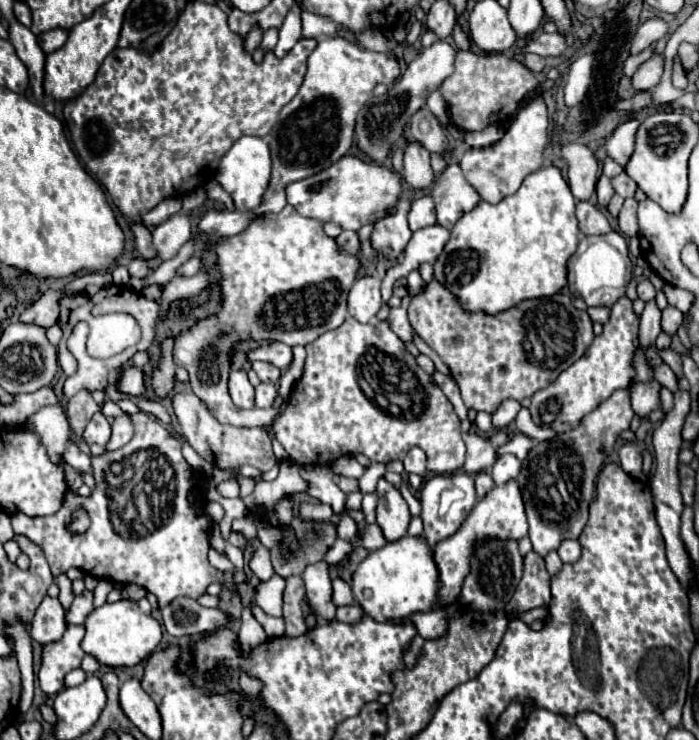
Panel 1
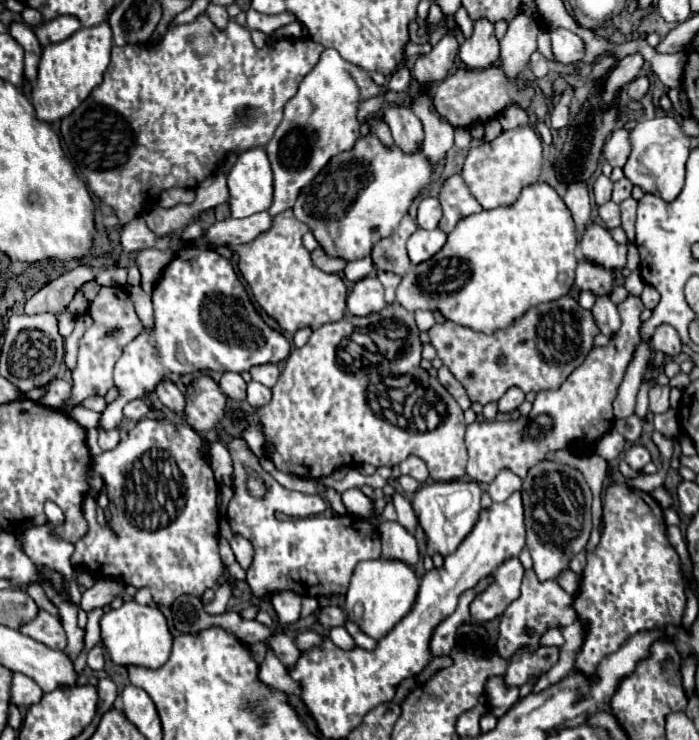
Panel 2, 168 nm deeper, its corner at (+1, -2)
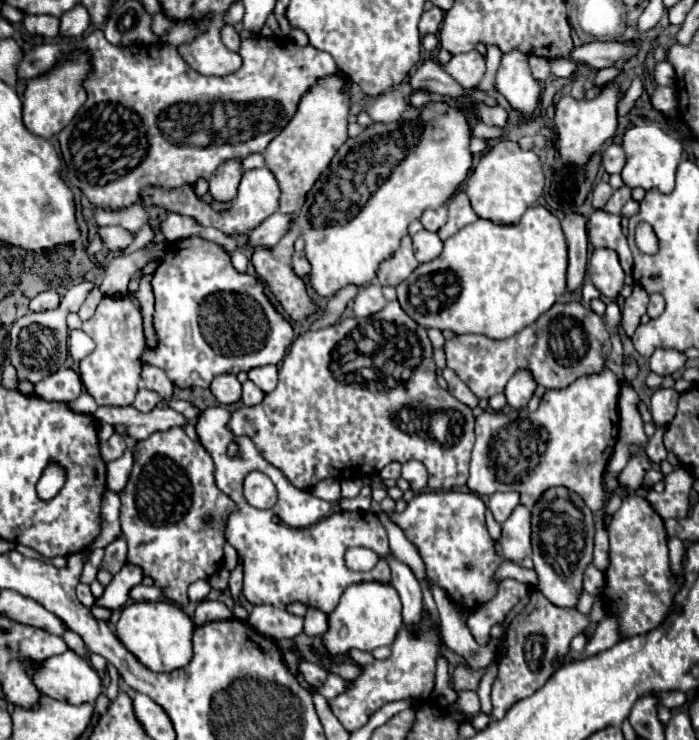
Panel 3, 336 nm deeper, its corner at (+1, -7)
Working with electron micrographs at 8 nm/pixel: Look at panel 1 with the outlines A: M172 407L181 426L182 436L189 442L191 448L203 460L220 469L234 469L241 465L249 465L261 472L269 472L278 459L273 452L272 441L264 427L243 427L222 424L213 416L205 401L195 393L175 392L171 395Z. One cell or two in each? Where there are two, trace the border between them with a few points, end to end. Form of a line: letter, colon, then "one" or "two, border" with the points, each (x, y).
A: one

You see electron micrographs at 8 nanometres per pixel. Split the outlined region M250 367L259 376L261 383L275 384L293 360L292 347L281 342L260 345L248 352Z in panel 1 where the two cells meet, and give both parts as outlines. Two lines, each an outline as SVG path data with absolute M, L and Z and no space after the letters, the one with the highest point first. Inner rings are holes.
M271 342L260 345L248 352L249 364L253 361L269 362L279 370L285 371L293 360L292 347L281 342Z
M253 361L253 363L250 364L250 367L252 367L255 374L259 376L261 383L277 385L283 372L282 370L279 370L279 368L273 366L273 364L269 364L269 362Z

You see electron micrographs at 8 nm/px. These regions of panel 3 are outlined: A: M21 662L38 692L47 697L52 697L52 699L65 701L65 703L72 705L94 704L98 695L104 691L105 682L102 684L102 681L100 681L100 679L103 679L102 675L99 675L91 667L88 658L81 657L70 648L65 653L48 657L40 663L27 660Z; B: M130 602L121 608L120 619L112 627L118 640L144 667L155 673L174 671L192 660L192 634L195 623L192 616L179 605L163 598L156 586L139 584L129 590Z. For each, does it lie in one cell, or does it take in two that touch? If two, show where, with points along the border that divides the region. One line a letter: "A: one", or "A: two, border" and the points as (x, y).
A: one
B: two, border (163, 599), (146, 601), (130, 601)

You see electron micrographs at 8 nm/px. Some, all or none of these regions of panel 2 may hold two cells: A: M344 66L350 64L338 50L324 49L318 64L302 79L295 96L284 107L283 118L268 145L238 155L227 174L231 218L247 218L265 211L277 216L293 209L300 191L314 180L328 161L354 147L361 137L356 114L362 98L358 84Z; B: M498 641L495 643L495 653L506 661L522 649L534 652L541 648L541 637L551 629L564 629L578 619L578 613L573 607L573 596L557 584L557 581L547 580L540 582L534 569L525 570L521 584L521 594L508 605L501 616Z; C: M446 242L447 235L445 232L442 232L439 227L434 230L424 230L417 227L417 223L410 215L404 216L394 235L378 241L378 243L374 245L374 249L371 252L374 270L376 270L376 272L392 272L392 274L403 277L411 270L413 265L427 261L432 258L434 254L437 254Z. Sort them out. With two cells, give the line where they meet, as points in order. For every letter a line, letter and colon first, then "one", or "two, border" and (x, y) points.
A: two, border (265, 147), (264, 151), (269, 160), (272, 173), (272, 201), (268, 210)
B: one
C: two, border (417, 227), (406, 241), (407, 256), (413, 264)

